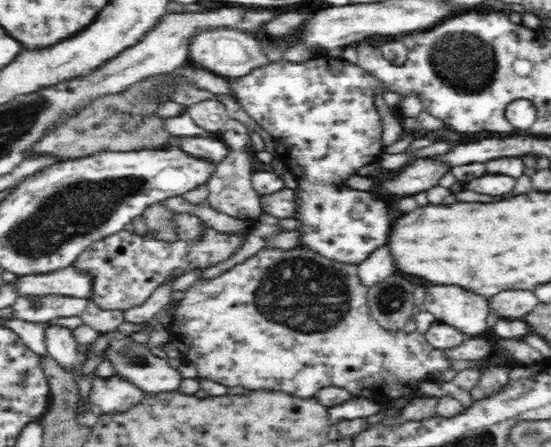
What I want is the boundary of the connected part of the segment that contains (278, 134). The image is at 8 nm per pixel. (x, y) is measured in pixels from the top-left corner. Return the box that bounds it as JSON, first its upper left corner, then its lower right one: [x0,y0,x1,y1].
[229,56,390,264]

